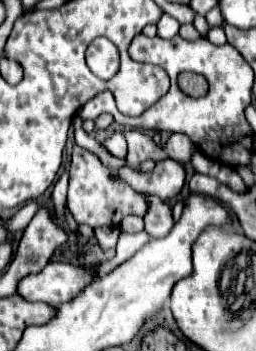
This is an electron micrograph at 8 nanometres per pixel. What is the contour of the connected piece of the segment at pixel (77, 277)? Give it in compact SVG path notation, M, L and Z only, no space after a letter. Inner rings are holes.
M49 263L41 273L29 275L19 283L19 295L29 301L43 301L51 307L67 303L95 281L93 267L73 263Z

